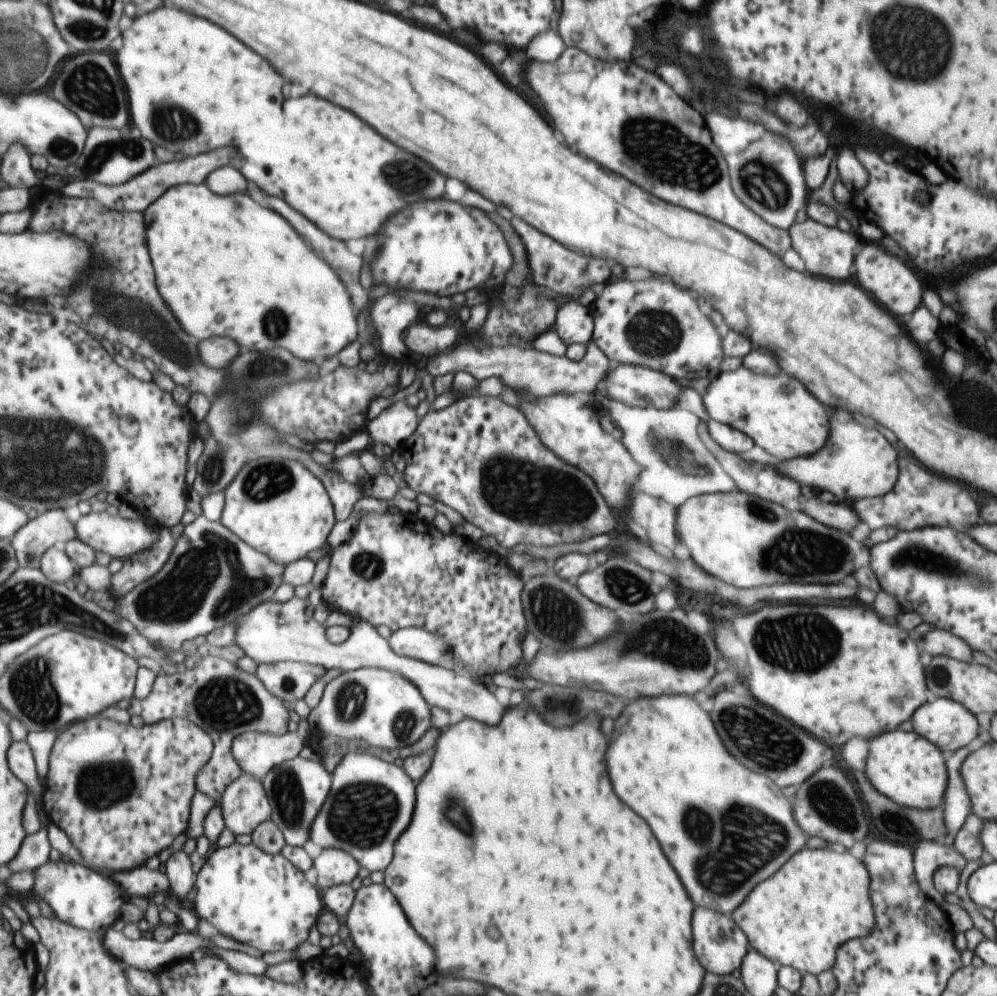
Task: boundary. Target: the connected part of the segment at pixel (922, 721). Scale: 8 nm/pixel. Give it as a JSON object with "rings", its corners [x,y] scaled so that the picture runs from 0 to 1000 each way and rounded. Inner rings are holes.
{"rings":[[[940,700],[936,705],[924,707],[914,721],[915,734],[935,745],[944,755],[957,755],[972,747],[980,739],[980,725],[974,716],[960,704]]]}

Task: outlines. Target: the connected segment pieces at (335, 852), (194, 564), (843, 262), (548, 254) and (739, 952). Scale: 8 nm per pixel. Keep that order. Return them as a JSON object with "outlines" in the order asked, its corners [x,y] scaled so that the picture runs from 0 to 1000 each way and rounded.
{"outlines":[[[[329,851],[315,863],[317,889],[324,896],[340,889],[350,889],[358,882],[360,864],[341,851]]],[[[203,516],[186,529],[184,538],[176,544],[174,556],[168,562],[168,566],[151,582],[140,586],[123,600],[117,601],[116,613],[130,622],[157,651],[180,652],[187,643],[200,645],[208,642],[214,633],[234,627],[242,618],[250,616],[254,610],[276,600],[275,594],[284,586],[284,576],[288,569],[272,562],[268,556],[256,552],[234,536],[222,523],[214,524]]],[[[805,218],[789,232],[793,235],[795,251],[799,251],[799,255],[803,255],[803,259],[807,261],[809,275],[831,279],[831,281],[850,281],[854,277],[852,271],[860,251],[860,241],[856,235],[852,235],[854,231],[846,233],[840,227],[825,227]]],[[[519,217],[513,219],[513,227],[517,229],[517,233],[527,249],[530,266],[533,270],[532,284],[540,286],[557,297],[560,295],[575,296],[580,295],[580,291],[583,291],[583,289],[591,289],[595,285],[605,285],[611,279],[611,265],[609,265],[609,261],[583,257],[583,254],[577,255],[574,250],[567,249],[566,246],[555,241],[554,238],[547,237],[547,234],[529,227]]],[[[709,911],[699,912],[699,916],[695,916],[695,948],[699,948],[703,972],[715,980],[730,979],[741,973],[749,956],[747,938],[735,928],[734,921]]]]}

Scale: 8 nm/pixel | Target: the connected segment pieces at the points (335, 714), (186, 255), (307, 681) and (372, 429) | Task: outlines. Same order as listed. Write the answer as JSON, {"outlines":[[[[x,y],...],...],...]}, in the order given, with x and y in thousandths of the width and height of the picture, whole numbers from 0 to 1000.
{"outlines":[[[[362,670],[342,676],[326,689],[320,707],[312,713],[305,729],[318,731],[322,739],[344,739],[394,753],[412,748],[428,733],[430,711],[421,692],[405,679],[391,673]]],[[[206,184],[183,185],[166,191],[165,195],[162,195],[145,211],[144,216],[145,223],[147,223],[149,255],[152,264],[157,269],[159,293],[170,309],[174,311],[174,315],[178,313],[176,317],[182,321],[182,325],[186,325],[186,331],[192,337],[196,337],[200,341],[208,341],[214,337],[230,337],[230,339],[238,341],[238,345],[242,349],[248,349],[252,353],[290,349],[296,357],[300,357],[302,361],[310,361],[310,363],[314,363],[318,359],[323,362],[324,359],[338,357],[342,351],[346,351],[350,345],[354,345],[358,341],[358,310],[354,307],[352,295],[350,295],[348,287],[344,285],[344,281],[340,279],[340,275],[322,259],[320,254],[314,251],[314,247],[284,217],[280,217],[278,213],[274,213],[270,209],[264,209],[250,195],[239,193],[230,195],[230,197],[220,197],[210,187],[206,187]]],[[[294,664],[258,667],[256,673],[256,679],[264,685],[266,691],[269,691],[274,696],[274,699],[279,699],[292,708],[295,708],[298,703],[306,701],[308,695],[316,689],[316,685],[320,685],[326,677],[328,677],[328,671],[324,671],[324,669]]],[[[397,403],[392,408],[375,417],[368,426],[368,437],[377,446],[396,448],[410,441],[418,431],[416,412],[405,403]]]]}

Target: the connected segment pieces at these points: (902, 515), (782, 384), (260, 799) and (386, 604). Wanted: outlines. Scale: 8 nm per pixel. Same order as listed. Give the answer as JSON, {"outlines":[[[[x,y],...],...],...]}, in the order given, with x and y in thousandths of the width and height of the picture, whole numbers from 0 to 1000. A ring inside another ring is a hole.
{"outlines":[[[[914,458],[900,460],[900,467],[902,476],[894,494],[880,500],[872,500],[872,502],[861,501],[856,506],[856,512],[860,510],[860,514],[862,514],[860,518],[864,520],[866,526],[870,526],[872,530],[894,528],[902,533],[952,528],[952,530],[960,530],[962,534],[968,534],[972,526],[984,524],[982,509],[976,498],[978,494],[972,494],[963,484],[932,474]]],[[[744,368],[722,373],[712,381],[703,402],[711,421],[748,436],[755,446],[781,464],[823,452],[834,435],[827,408],[821,406],[801,382],[785,373],[768,377]]],[[[244,775],[236,785],[230,787],[221,808],[228,831],[236,837],[254,837],[261,827],[273,823],[273,806],[263,782],[248,775]]],[[[385,513],[362,517],[356,537],[334,551],[323,595],[332,612],[362,621],[372,629],[388,629],[392,636],[416,629],[440,637],[446,643],[456,673],[482,685],[486,679],[506,675],[521,667],[521,647],[525,635],[530,632],[527,631],[529,619],[525,618],[526,612],[523,612],[521,604],[521,596],[525,596],[525,583],[516,571],[509,570],[509,566],[494,556],[486,556],[484,576],[484,552],[476,545],[464,542],[462,556],[460,538],[440,536],[434,528],[428,528],[414,516]]]]}

